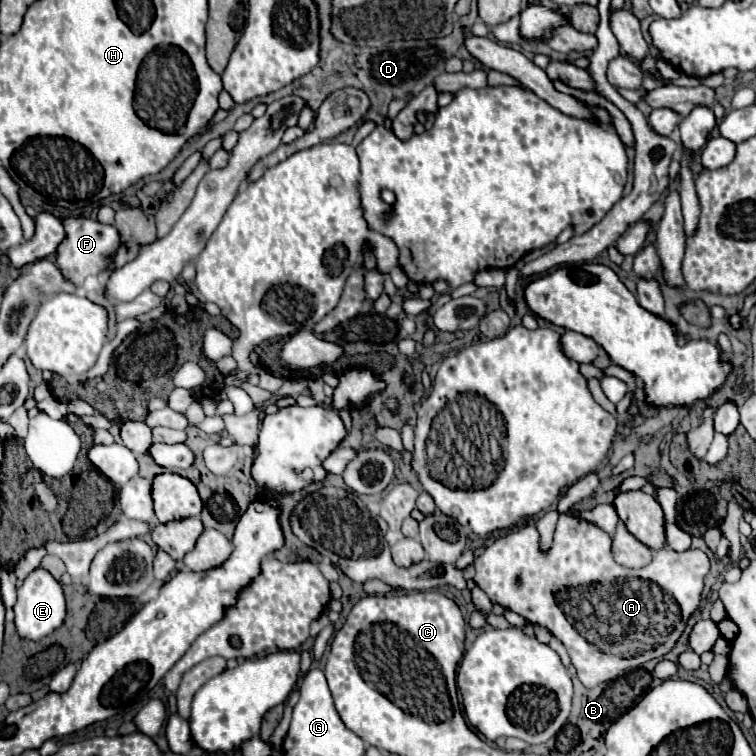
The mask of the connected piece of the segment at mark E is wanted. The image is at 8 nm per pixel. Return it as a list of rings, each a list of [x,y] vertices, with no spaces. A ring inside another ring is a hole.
[[[38,566],[34,572],[30,572],[22,586],[18,588],[18,602],[14,606],[14,614],[16,614],[16,630],[22,638],[28,640],[40,640],[48,634],[52,634],[56,628],[62,626],[64,616],[66,616],[66,598],[64,598],[64,590],[62,584],[42,566]]]

